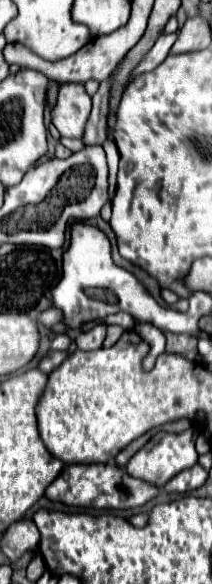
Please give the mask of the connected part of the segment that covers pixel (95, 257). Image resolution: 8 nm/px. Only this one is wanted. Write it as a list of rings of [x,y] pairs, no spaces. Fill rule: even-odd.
[[[72,223],[70,231],[70,245],[62,255],[62,277],[58,285],[52,289],[52,305],[62,311],[62,323],[68,329],[78,329],[80,325],[106,317],[110,313],[126,311],[134,319],[142,323],[152,323],[162,331],[178,333],[178,311],[164,309],[156,303],[156,299],[140,285],[140,281],[126,269],[118,267],[112,261],[112,247],[106,233],[94,225],[86,223]],[[88,289],[102,289],[100,295],[106,297],[92,297]]]

